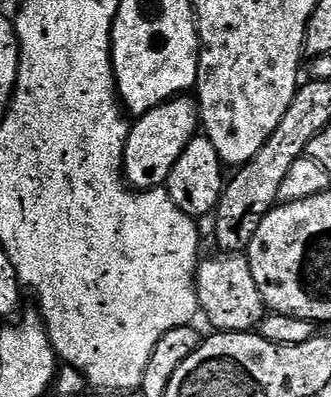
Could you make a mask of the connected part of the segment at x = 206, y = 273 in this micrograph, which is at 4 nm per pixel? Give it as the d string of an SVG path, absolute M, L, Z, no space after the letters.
M229 254L221 259L225 260L202 259L200 261L195 277L200 311L203 316L205 312L206 318L214 324L214 329L223 332L253 332L260 325L267 309L265 301L262 300L259 290L255 286L255 278L249 269L249 261L241 254Z

